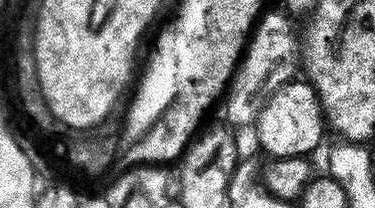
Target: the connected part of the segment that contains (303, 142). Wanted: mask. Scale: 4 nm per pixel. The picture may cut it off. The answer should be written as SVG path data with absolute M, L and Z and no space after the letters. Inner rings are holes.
M297 78L278 90L273 97L263 106L255 121L257 140L265 152L270 152L270 157L278 156L303 156L308 157L309 152L317 148L321 140L321 124L323 128L323 113L321 99L313 85L304 79Z

